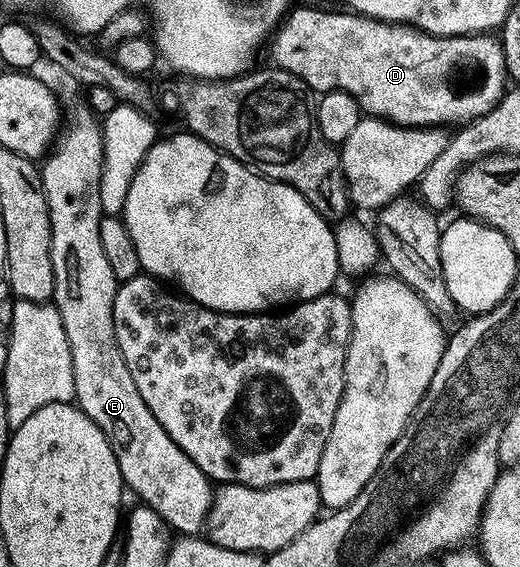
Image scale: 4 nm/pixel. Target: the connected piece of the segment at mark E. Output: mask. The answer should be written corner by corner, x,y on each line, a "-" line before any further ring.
88,103
73,104
69,109
66,107
63,112
63,127
58,131
51,151
40,165
41,181
51,218
51,266
53,267
51,302
59,310
59,318
63,318
63,330
67,330
67,342
71,350
71,370
75,382
73,391
75,403
87,414
87,418
91,418
91,422
95,422
95,426
99,426
99,430
103,430
115,454
115,462
119,466
124,487
128,491
130,488
141,499
138,501
144,507
155,510
155,514
159,514
159,518
163,518
174,533
181,536
196,536
206,527
207,515
213,505
215,490
212,481
169,437
167,430
159,426
155,414
147,410
147,402
143,402
143,394
139,394
139,386
135,386
135,378
131,378
131,370
127,370
127,362
123,362
123,354
115,338
113,307
119,276
111,266
111,262
107,262
107,254
103,254
103,241
99,239
99,222
103,215
99,198
103,166
101,130
102,125
94,112
89,109

